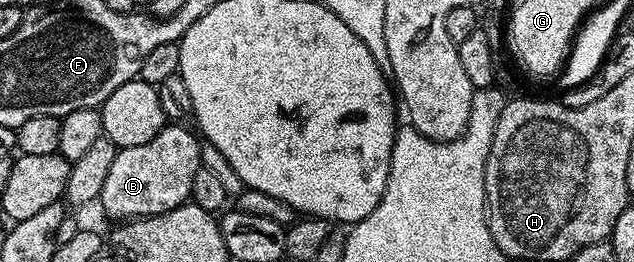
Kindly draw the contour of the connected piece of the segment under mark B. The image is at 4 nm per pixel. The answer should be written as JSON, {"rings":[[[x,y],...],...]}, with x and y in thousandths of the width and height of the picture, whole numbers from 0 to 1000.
{"rings":[[[271,469],[235,527],[235,542],[183,576],[178,634],[172,634],[172,668],[166,679],[166,710],[159,710],[153,767],[155,790],[162,790],[164,817],[177,824],[177,844],[260,817],[300,767],[304,664],[311,664],[315,637],[317,534],[306,500],[301,508],[289,485],[295,481]]]}

